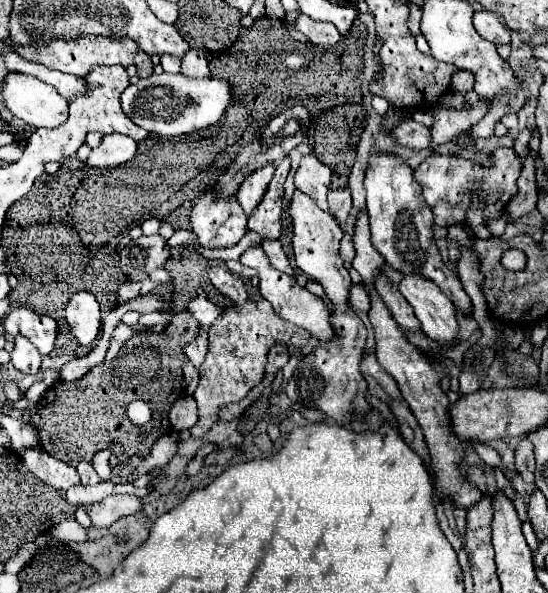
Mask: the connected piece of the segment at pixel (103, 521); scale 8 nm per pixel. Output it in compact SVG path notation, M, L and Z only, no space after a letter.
M111 495L97 503L79 503L79 507L83 507L87 511L93 527L111 527L117 519L139 511L143 505L141 505L139 497Z

